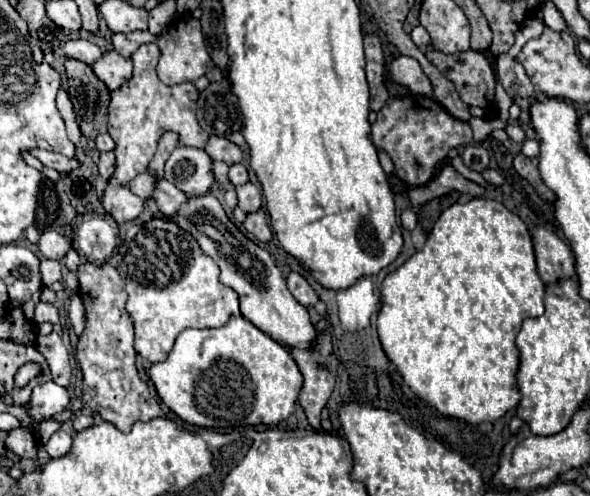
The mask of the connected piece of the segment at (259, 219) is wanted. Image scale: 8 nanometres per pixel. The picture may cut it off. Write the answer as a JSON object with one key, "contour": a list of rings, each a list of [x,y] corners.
{"contour":[[[258,210],[256,214],[248,214],[246,222],[244,222],[244,228],[254,234],[260,242],[270,242],[272,238],[272,232],[268,228],[268,222],[266,222],[266,214],[264,210]]]}

